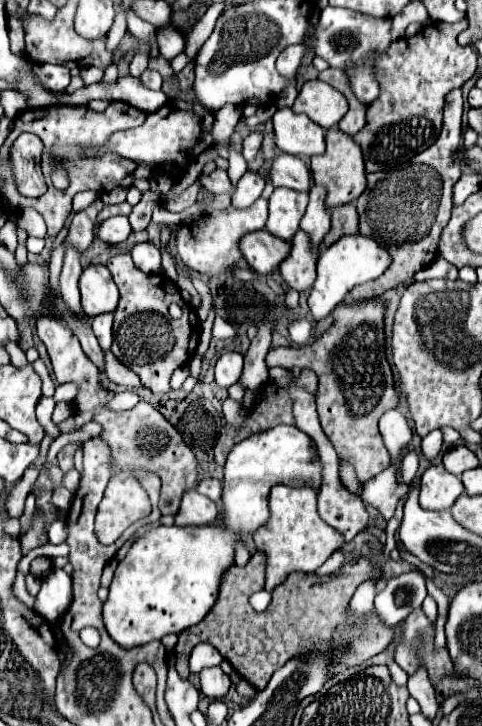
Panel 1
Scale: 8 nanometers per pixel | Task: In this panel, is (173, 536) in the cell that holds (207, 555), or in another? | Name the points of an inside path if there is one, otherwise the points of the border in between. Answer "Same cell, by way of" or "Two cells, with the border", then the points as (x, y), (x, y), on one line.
Same cell, by way of (190, 547)

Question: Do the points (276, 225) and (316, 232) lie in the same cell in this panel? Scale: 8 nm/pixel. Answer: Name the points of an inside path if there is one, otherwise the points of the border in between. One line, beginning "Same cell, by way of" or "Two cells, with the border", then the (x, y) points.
Two cells, with the border (300, 230), (301, 219), (303, 218), (303, 215), (306, 213), (306, 208), (308, 207), (308, 193)

